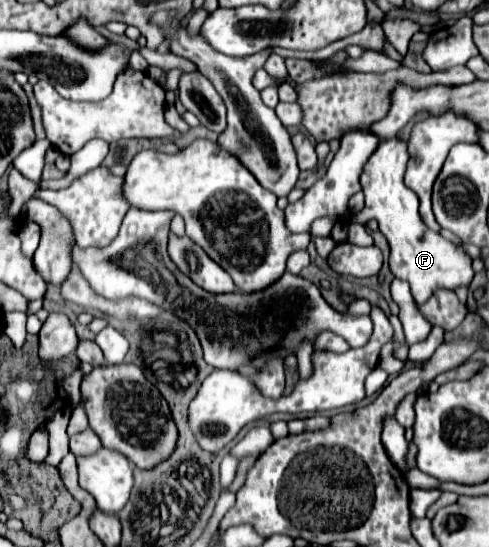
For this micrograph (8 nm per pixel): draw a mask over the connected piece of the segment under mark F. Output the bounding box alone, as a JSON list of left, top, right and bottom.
[353,136,473,304]

